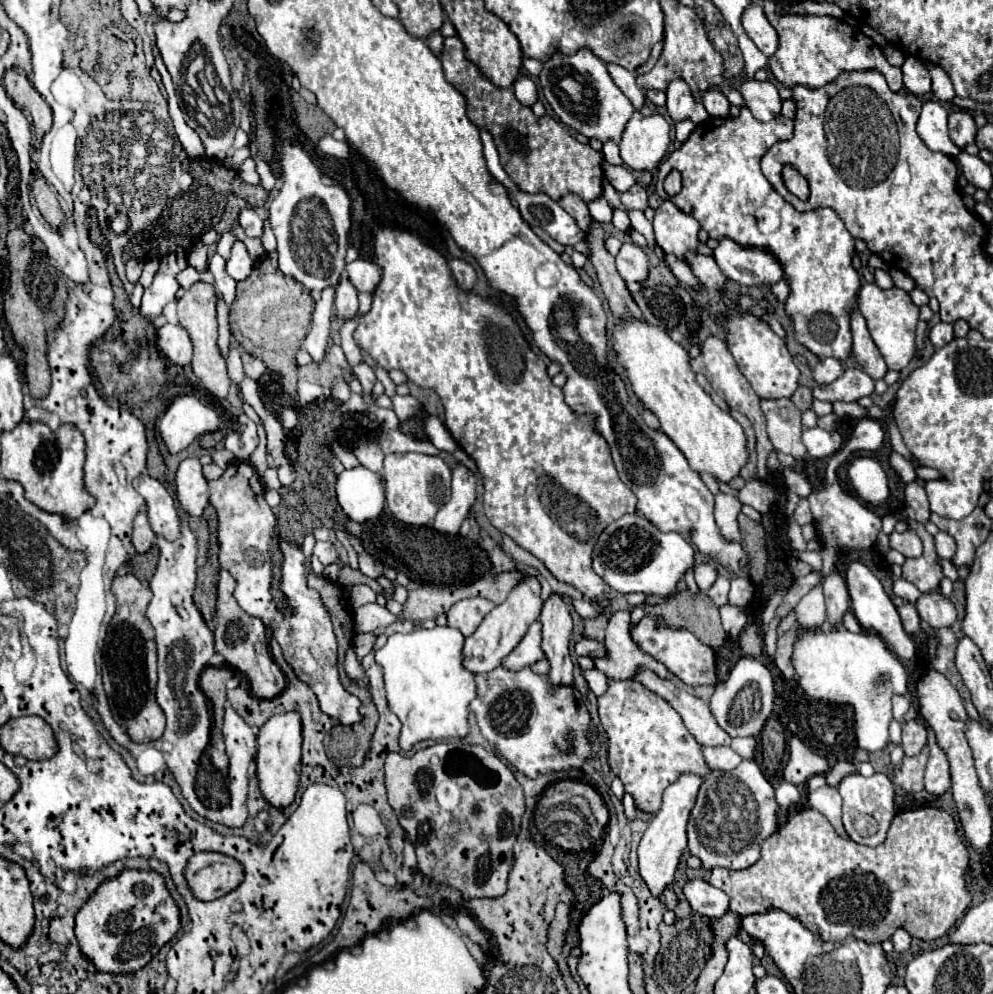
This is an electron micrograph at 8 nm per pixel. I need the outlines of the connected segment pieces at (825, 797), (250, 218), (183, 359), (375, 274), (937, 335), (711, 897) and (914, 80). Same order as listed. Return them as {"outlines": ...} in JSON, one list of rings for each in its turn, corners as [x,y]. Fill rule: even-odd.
{"outlines":[[[[824,786],[818,792],[812,792],[808,796],[808,806],[822,812],[834,824],[838,834],[846,836],[846,832],[842,828],[842,822],[840,822],[840,802],[842,802],[842,798],[840,798],[838,790],[830,788],[830,786]]],[[[244,208],[238,216],[238,222],[242,224],[246,236],[262,236],[262,226],[264,226],[264,220],[256,214],[254,208]]],[[[166,324],[158,330],[158,348],[168,362],[178,366],[188,366],[192,362],[192,342],[182,326]]],[[[358,258],[352,264],[346,264],[346,276],[358,292],[374,292],[378,280],[382,278],[382,270],[376,262]]],[[[938,322],[936,326],[932,326],[928,338],[932,340],[932,344],[934,344],[936,348],[942,348],[942,346],[946,346],[946,344],[954,338],[954,328],[952,328],[952,324]]],[[[690,880],[684,886],[684,896],[688,898],[694,912],[708,916],[708,918],[720,918],[730,908],[728,894],[710,886],[704,880]]],[[[914,56],[906,58],[906,62],[902,66],[902,72],[904,72],[904,86],[912,94],[920,96],[920,94],[928,94],[930,92],[930,84],[932,84],[930,74]]]]}

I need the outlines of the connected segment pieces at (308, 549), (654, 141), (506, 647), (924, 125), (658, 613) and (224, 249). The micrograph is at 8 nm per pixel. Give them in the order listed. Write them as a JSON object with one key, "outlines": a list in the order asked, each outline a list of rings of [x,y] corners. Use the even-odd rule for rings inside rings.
{"outlines":[[[[309,533],[305,538],[304,542],[302,543],[301,550],[303,554],[306,556],[306,575],[309,576],[312,573],[311,567],[311,554],[313,552],[313,548],[315,546],[316,539],[312,533]]],[[[632,114],[620,142],[620,154],[632,170],[654,170],[664,160],[670,146],[670,124],[664,116]]],[[[522,574],[522,578],[516,582],[516,586],[510,590],[508,598],[498,604],[476,628],[474,634],[470,634],[464,642],[464,668],[478,672],[494,670],[502,664],[502,660],[518,646],[522,636],[526,634],[528,626],[540,616],[542,608],[542,596],[540,596],[540,582],[534,576]]],[[[928,100],[922,104],[916,130],[930,150],[942,152],[942,154],[952,156],[952,158],[956,158],[962,152],[948,138],[948,112],[946,112],[946,108],[934,100]]],[[[680,592],[674,598],[664,600],[656,606],[646,606],[646,614],[656,618],[668,628],[686,628],[700,642],[718,650],[726,642],[726,632],[720,622],[718,606],[706,596],[690,596],[690,592]]],[[[224,232],[222,236],[220,236],[220,240],[218,240],[218,254],[224,258],[224,260],[228,260],[228,256],[230,256],[230,248],[232,248],[232,244],[234,244],[234,236],[230,234],[230,232]]]]}

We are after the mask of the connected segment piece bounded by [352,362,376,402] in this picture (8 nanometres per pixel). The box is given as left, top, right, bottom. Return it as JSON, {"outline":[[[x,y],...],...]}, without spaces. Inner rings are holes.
{"outline":[[[358,362],[354,368],[352,368],[352,372],[360,378],[360,382],[362,382],[362,388],[364,388],[364,400],[366,402],[370,402],[370,390],[372,390],[372,386],[374,386],[374,382],[376,382],[376,376],[374,376],[374,370],[366,364],[366,362]]]}

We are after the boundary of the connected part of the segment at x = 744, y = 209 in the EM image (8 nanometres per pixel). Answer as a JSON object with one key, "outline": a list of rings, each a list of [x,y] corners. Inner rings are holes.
{"outline":[[[746,106],[740,108],[740,114],[736,118],[708,118],[702,124],[698,124],[692,136],[660,164],[658,178],[656,178],[656,194],[662,200],[666,200],[664,178],[668,176],[670,170],[678,170],[682,174],[682,190],[670,200],[684,214],[696,218],[712,240],[730,238],[740,246],[762,248],[770,252],[780,262],[784,280],[788,280],[790,286],[790,296],[784,302],[784,312],[792,322],[794,338],[818,358],[832,356],[838,360],[846,360],[852,350],[850,314],[858,310],[856,298],[860,290],[860,276],[852,266],[854,238],[848,234],[844,222],[832,208],[798,212],[772,188],[772,184],[766,180],[766,176],[760,170],[760,156],[764,156],[776,142],[790,140],[792,134],[794,134],[792,120],[784,116],[776,116],[770,122],[760,122],[752,116],[752,112]],[[766,212],[774,212],[774,216],[778,216],[778,228],[774,228],[774,222],[768,224],[770,218]]]}

